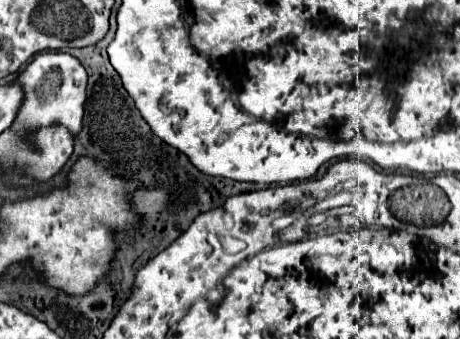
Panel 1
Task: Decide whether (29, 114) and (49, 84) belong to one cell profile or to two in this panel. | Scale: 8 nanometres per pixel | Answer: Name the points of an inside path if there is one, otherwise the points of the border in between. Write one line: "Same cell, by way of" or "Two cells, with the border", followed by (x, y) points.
Same cell, by way of (48, 106)

